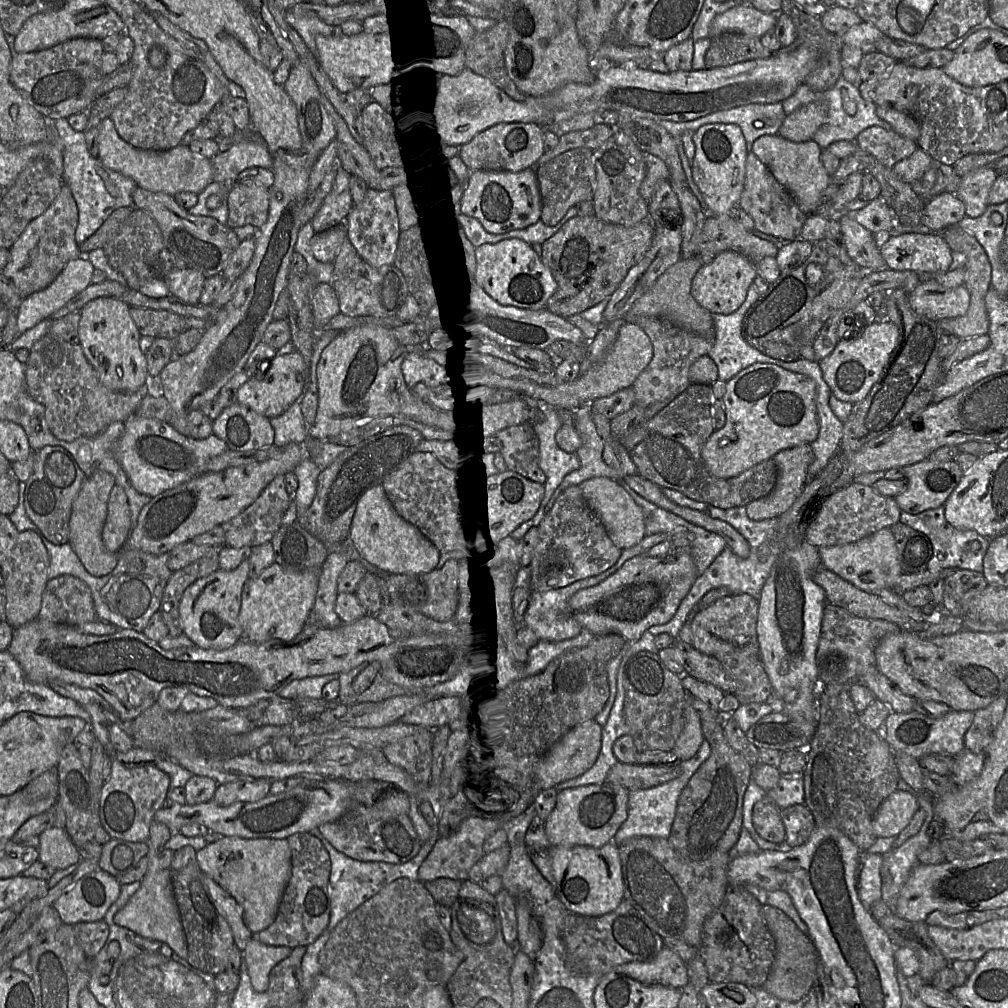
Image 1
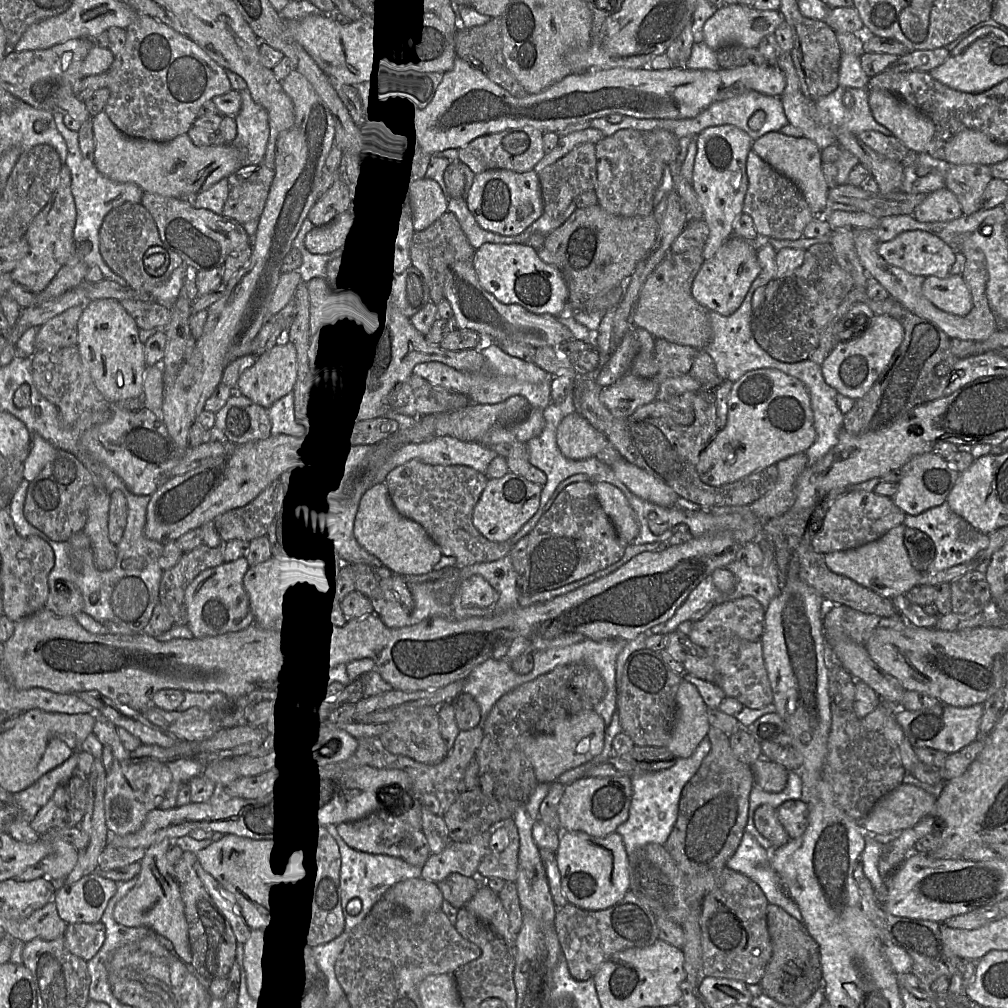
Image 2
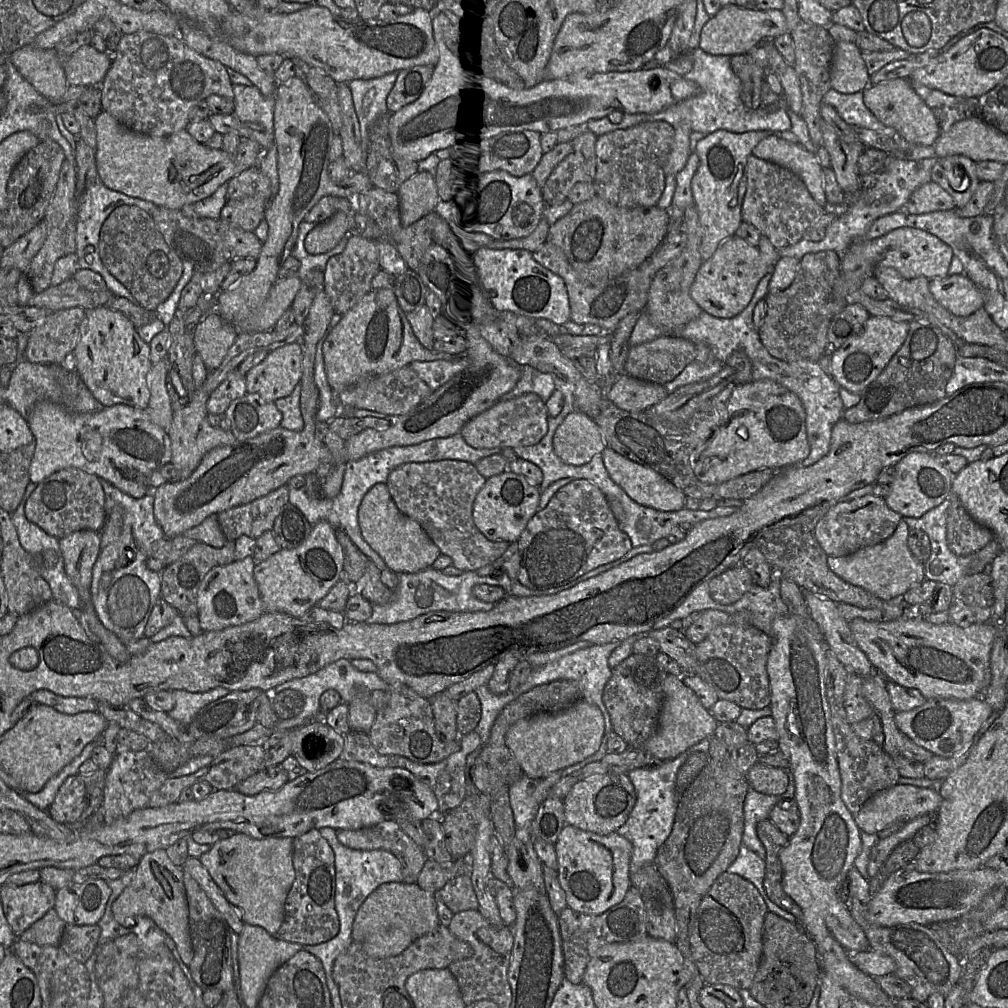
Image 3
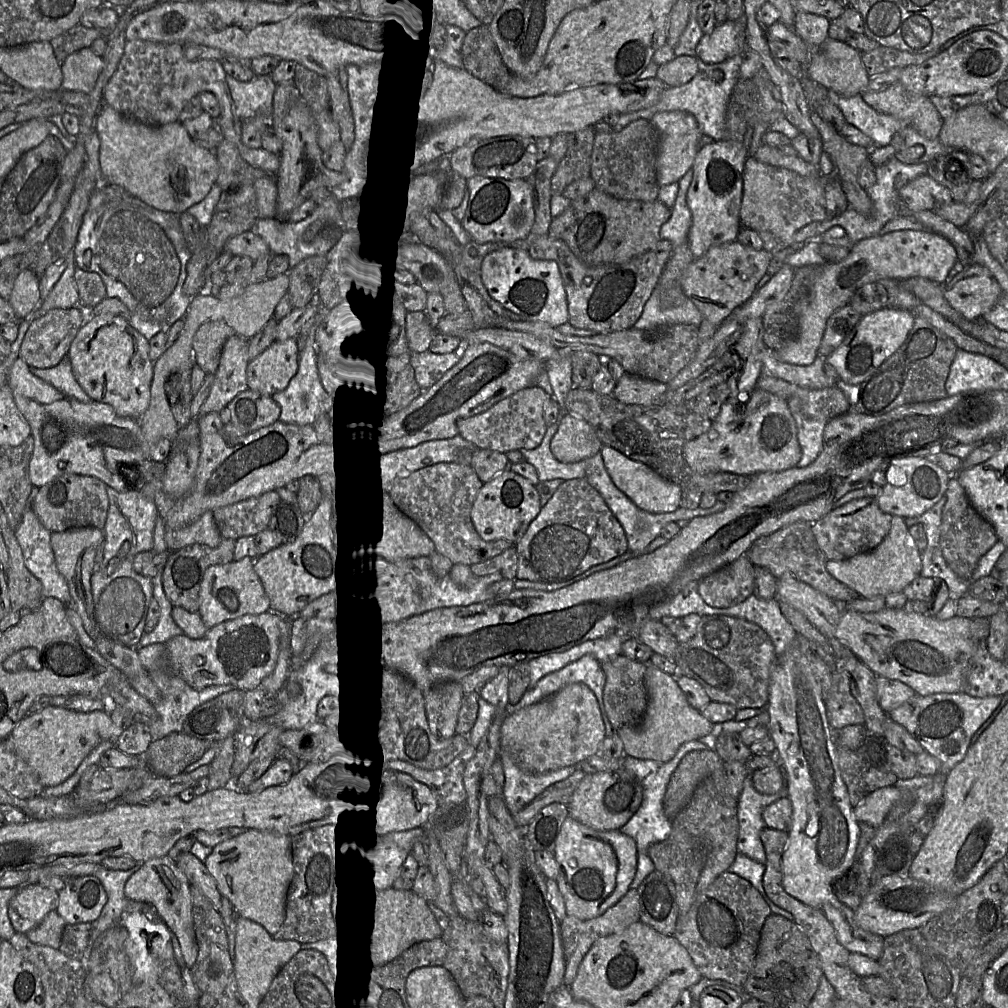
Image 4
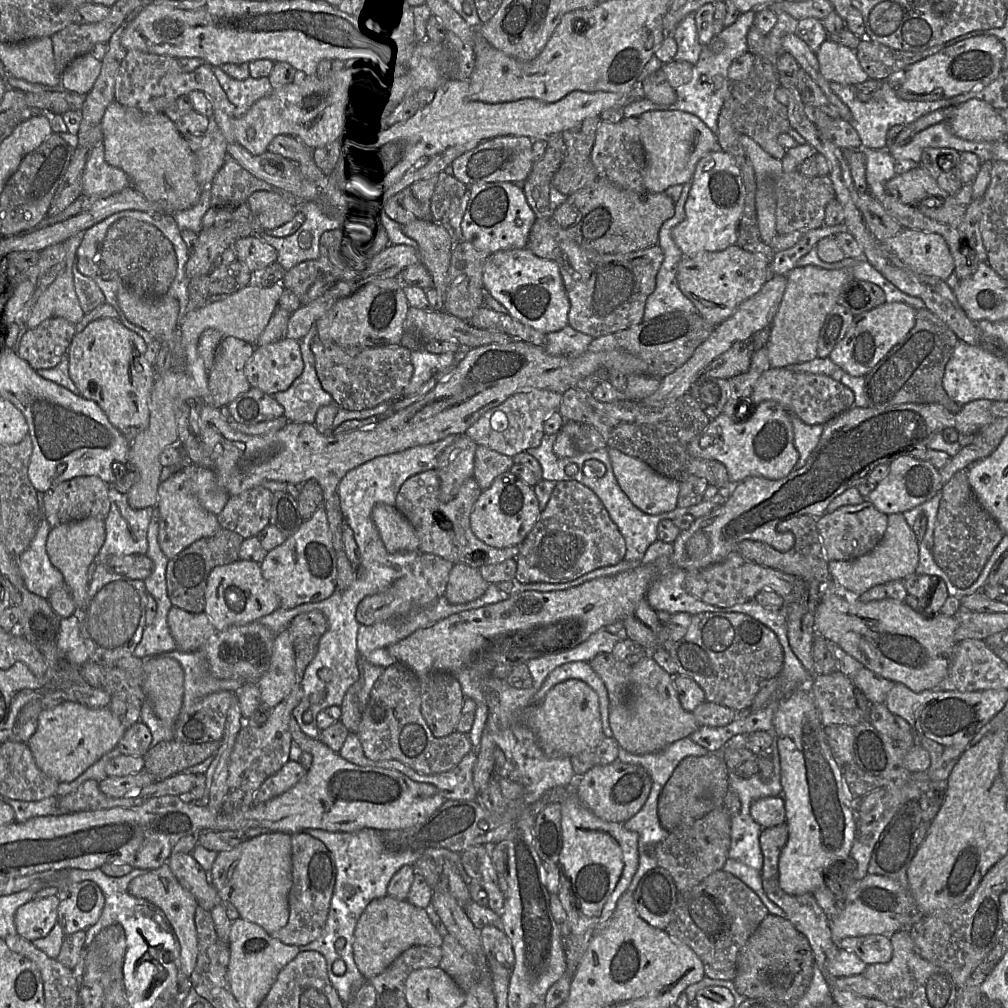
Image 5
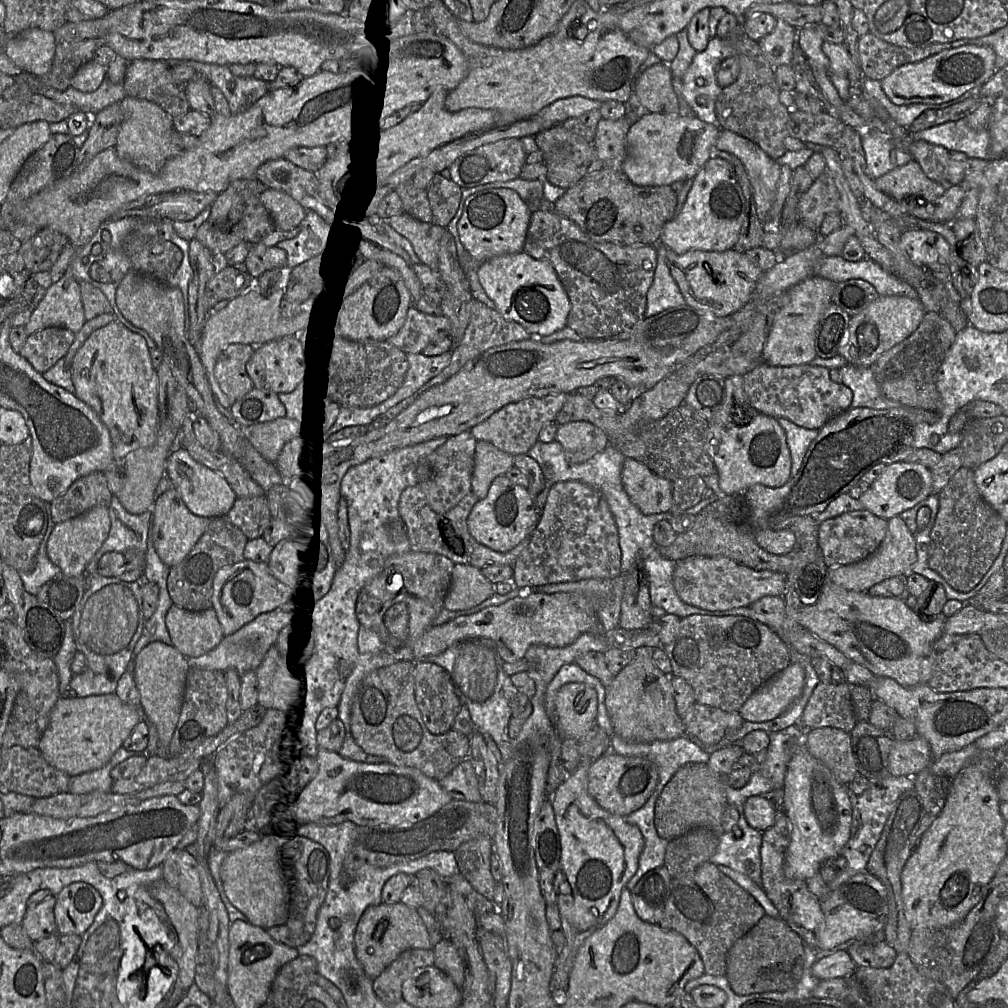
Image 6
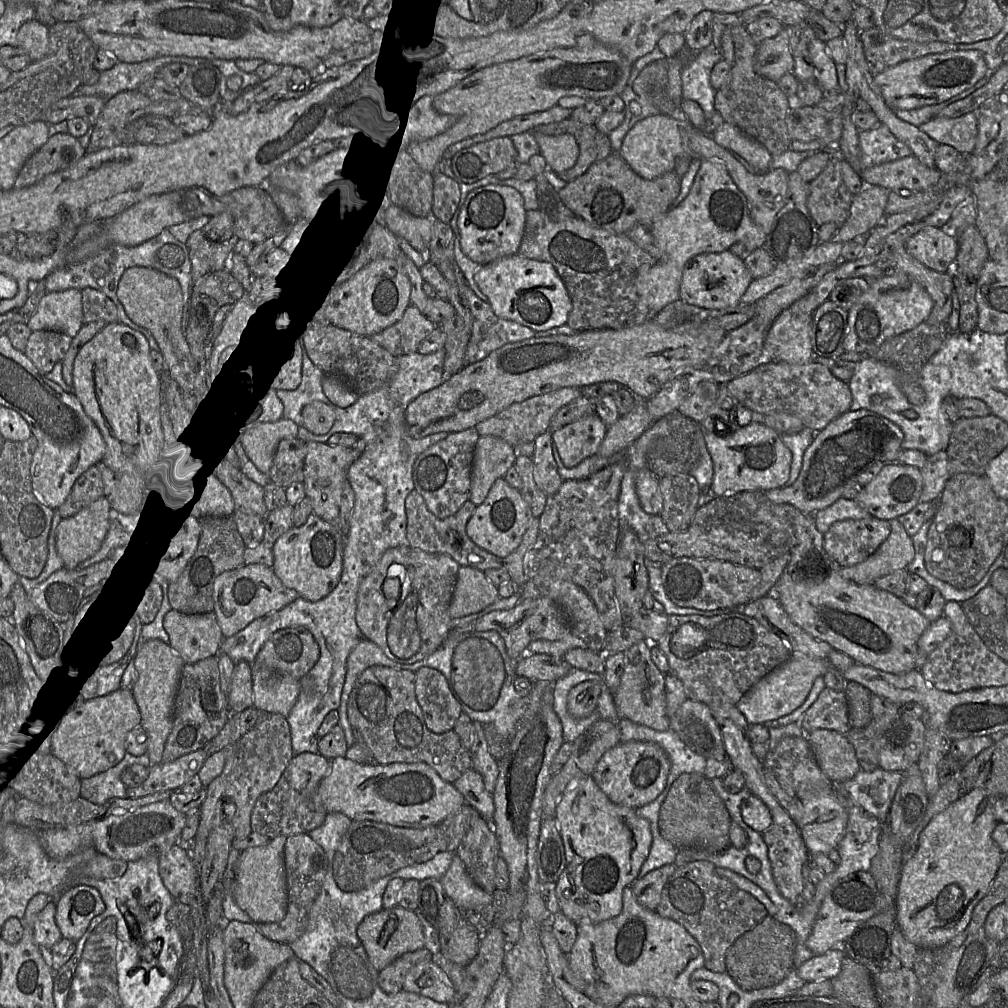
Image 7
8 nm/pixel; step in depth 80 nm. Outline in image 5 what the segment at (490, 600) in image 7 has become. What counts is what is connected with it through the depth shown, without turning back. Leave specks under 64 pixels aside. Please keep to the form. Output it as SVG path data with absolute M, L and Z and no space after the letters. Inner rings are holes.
M454 564L445 596L451 604L464 604L481 597L488 585L478 569L466 564Z

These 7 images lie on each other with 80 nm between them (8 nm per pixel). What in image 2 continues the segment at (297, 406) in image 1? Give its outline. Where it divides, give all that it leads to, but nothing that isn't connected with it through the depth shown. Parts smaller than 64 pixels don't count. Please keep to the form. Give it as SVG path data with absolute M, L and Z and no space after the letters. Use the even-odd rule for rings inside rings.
M294 393L276 401L268 409L272 435L302 436L302 425L294 411Z

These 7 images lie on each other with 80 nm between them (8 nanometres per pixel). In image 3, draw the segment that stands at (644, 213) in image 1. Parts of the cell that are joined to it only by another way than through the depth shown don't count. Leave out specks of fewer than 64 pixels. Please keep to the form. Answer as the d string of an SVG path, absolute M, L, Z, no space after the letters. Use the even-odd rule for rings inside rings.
M664 121L642 122L597 137L595 146L596 195L623 207L656 206L665 187L664 166L674 143L674 128Z

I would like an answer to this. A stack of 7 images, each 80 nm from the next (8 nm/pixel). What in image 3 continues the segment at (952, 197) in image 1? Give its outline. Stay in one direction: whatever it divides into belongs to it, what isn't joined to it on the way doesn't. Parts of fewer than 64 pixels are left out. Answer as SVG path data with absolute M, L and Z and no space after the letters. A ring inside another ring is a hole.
M932 180L917 188L904 206L905 212L914 215L956 209L952 196Z

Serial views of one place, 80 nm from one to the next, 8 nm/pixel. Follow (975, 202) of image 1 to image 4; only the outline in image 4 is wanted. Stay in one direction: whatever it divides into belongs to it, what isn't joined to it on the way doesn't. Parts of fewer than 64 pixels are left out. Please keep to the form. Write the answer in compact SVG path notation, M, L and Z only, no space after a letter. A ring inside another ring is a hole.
M963 150L939 155L927 162L927 174L949 190L954 202L966 196L972 181L969 170L969 154Z

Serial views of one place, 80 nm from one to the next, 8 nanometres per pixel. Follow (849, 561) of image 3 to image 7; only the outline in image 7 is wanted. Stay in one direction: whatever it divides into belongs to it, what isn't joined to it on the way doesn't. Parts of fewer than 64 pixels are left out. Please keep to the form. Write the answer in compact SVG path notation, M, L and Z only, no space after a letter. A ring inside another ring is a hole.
M897 518L889 522L890 534L873 554L860 563L840 568L844 579L859 585L873 584L879 577L906 569L915 555L912 538Z

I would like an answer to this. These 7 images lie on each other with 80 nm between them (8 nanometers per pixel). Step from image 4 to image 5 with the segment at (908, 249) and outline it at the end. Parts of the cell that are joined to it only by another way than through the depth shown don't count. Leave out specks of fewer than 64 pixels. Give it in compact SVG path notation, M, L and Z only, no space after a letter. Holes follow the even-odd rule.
M902 229L883 243L916 273L946 281L954 271L954 260L949 246L939 234ZM816 266L796 267L786 276L782 301L768 328L766 349L771 368L808 362L818 357L818 339L825 318L837 304L843 288L853 280L849 269L827 270Z

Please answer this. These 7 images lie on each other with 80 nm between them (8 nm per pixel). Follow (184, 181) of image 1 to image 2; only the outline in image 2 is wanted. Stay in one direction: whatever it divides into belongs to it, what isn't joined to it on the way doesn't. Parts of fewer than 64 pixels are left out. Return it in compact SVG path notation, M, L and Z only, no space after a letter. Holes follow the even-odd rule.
M103 111L92 118L92 123L97 170L114 182L134 183L143 192L177 199L185 194L198 195L243 166L244 152L232 145L197 147L187 134L166 143L131 138L121 133Z

